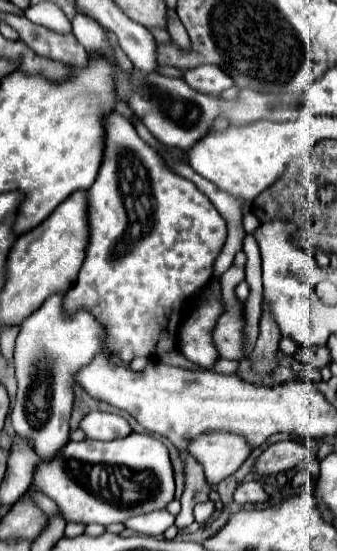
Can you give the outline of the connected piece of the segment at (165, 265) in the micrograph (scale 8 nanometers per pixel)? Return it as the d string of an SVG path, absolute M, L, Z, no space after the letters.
M109 112L103 118L103 126L105 126L105 146L103 146L103 160L101 160L101 168L97 172L97 178L93 182L93 186L87 190L87 228L89 228L89 240L87 240L87 250L85 250L85 260L81 264L81 270L77 274L77 282L67 290L63 306L71 312L75 308L87 308L91 310L97 320L105 326L107 330L107 350L111 354L117 354L119 358L123 358L125 362L131 362L135 356L149 356L149 358L161 358L165 352L169 352L171 348L177 346L177 330L181 324L181 318L185 314L185 310L189 308L189 302L193 298L193 294L207 286L207 282L211 280L211 266L213 260L217 258L217 254L223 248L223 242L227 238L227 224L221 218L221 214L215 210L215 206L209 202L209 198L197 190L197 186L189 180L185 180L183 176L167 170L161 162L161 158L157 156L157 152L147 146L135 132L135 128L131 126L131 122L123 116L119 116L117 112Z

